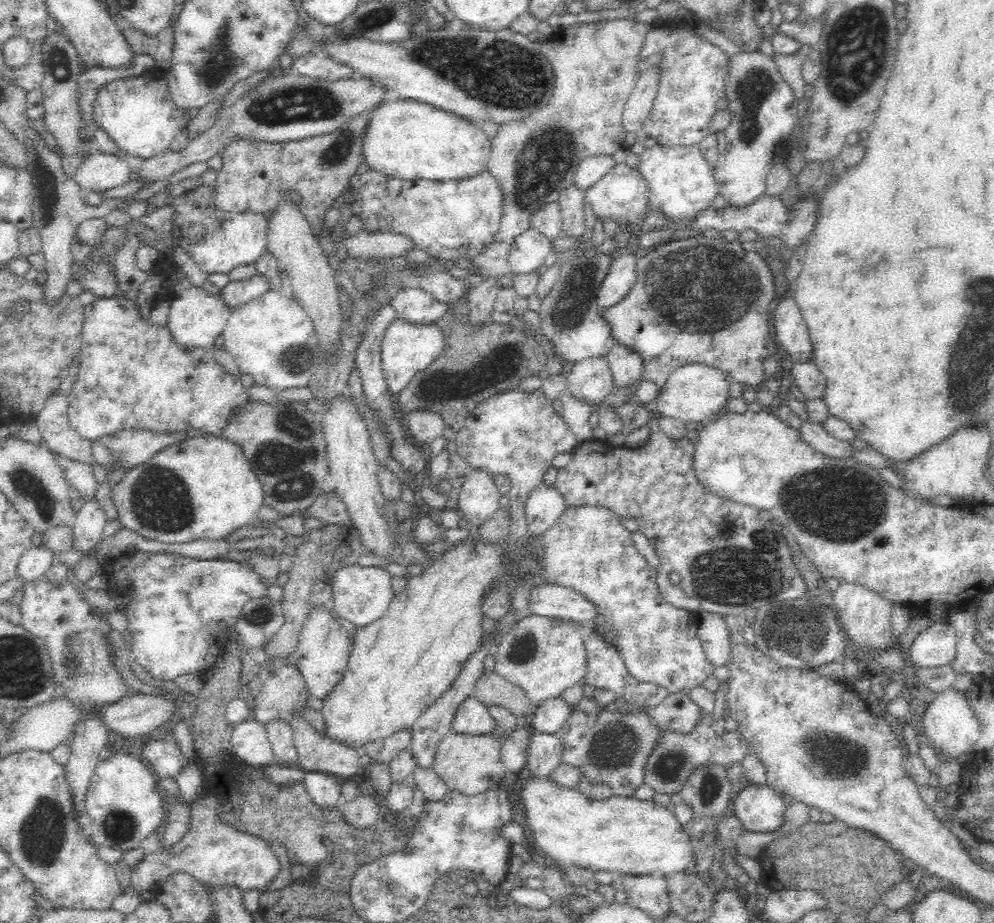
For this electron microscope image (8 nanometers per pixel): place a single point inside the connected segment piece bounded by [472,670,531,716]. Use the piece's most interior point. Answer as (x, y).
(490, 688)

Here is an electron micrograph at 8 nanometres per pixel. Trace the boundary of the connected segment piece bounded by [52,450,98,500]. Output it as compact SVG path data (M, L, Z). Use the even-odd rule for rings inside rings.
M52 451L56 463L65 474L65 480L71 486L74 486L79 494L86 500L92 500L98 484L93 476L92 466L88 463L74 461L59 452Z

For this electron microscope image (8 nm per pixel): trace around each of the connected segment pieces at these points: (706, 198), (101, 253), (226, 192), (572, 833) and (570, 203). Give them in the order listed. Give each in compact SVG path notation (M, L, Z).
M656 144L647 148L639 154L641 156L640 163L636 167L642 174L647 184L647 207L649 209L657 209L663 213L669 220L684 220L697 218L704 210L713 207L713 201L719 194L718 182L716 181L715 170L713 164L708 162L706 156L700 150L699 144Z
M125 234L113 245L112 249L104 251L104 240L96 246L75 243L71 247L71 256L75 269L73 279L82 286L83 292L92 292L96 298L112 297L118 294L118 280L116 280L116 264L114 258L128 240Z
M373 109L348 119L334 132L315 136L312 139L296 141L294 144L263 144L258 141L246 140L232 143L220 154L223 157L223 167L218 171L217 182L220 185L220 196L216 200L216 205L222 209L237 212L245 212L251 209L268 216L277 206L277 202L281 198L286 198L283 196L283 192L293 189L301 194L303 199L300 203L300 209L307 214L308 221L311 222L318 234L321 226L324 225L327 209L346 190L350 178L356 173L360 164L367 162L364 154L364 141L372 115Z
M534 778L523 787L523 790L520 792L520 801L524 803L524 807L527 810L527 818L531 830L534 832L535 844L539 848L542 848L544 852L548 852L548 854L550 854L554 860L558 860L558 862L574 862L574 864L578 864L578 866L582 866L582 868L591 868L596 871L606 870L614 873L623 872L623 874L650 874L654 871L661 871L666 875L670 874L670 872L690 871L693 868L695 848L692 844L691 836L687 833L687 825L682 824L678 820L672 805L666 807L656 804L654 800L644 801L638 800L636 797L618 797L615 795L603 800L591 800L581 796L576 789L558 786L548 780L548 778Z
M576 182L560 193L558 200L563 217L564 235L580 237L585 232L583 214L585 203L585 190L578 187Z

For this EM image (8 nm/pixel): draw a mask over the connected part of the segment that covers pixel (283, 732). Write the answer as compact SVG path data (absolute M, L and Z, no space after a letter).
M284 722L266 724L267 738L273 752L273 763L283 766L298 766L298 751L293 741L292 728Z

